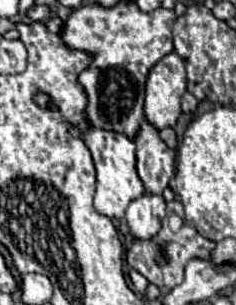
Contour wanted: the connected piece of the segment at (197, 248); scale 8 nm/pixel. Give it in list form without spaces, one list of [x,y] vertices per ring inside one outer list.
[[[167,217],[163,219],[163,227],[159,231],[159,235],[155,235],[155,239],[149,241],[135,241],[129,251],[127,251],[127,263],[137,269],[141,275],[147,277],[149,283],[157,285],[157,287],[175,287],[183,281],[183,269],[187,265],[187,261],[191,261],[193,257],[199,259],[209,259],[211,249],[215,247],[213,241],[201,237],[189,223],[183,223],[179,231],[171,231],[167,225]]]

